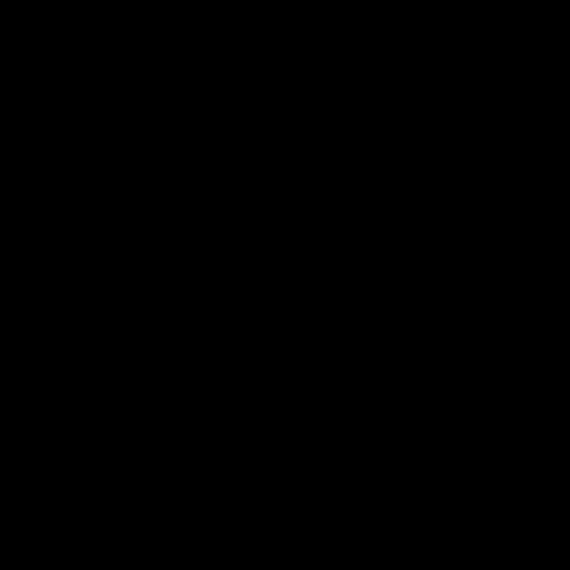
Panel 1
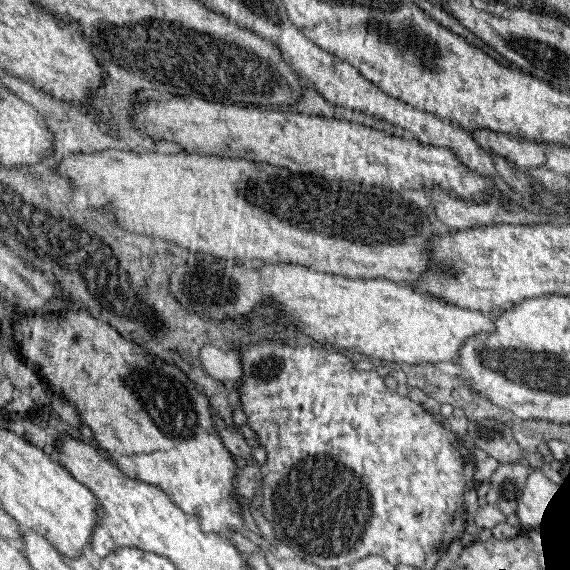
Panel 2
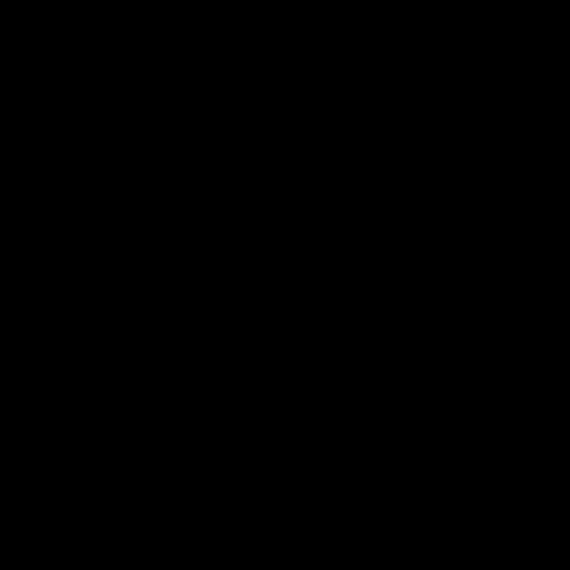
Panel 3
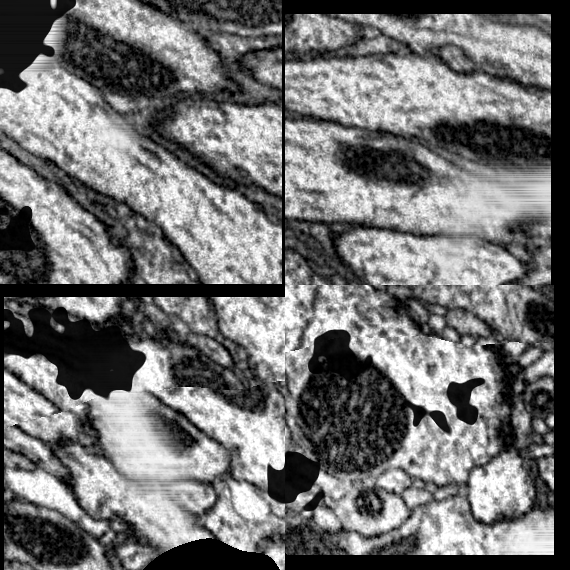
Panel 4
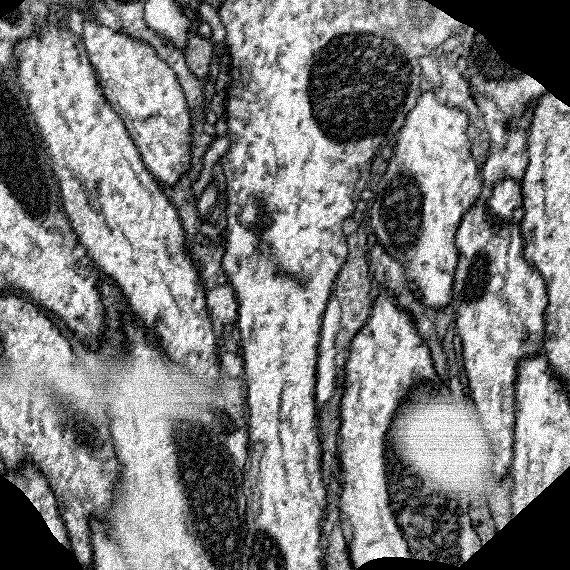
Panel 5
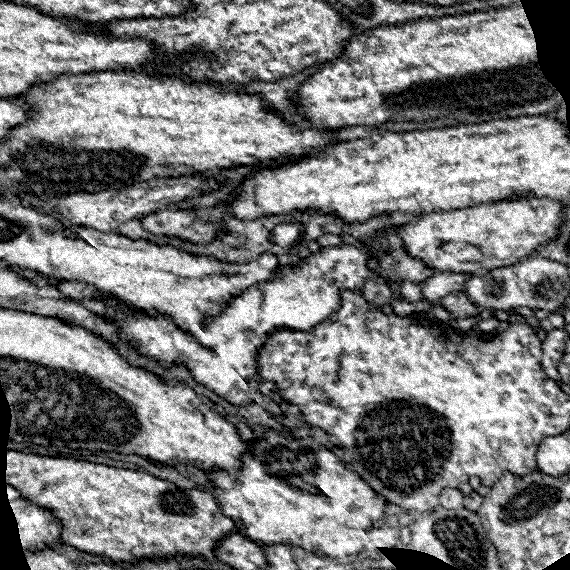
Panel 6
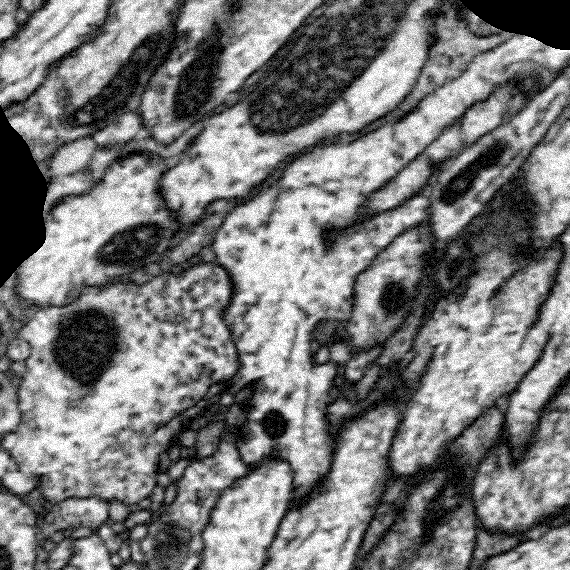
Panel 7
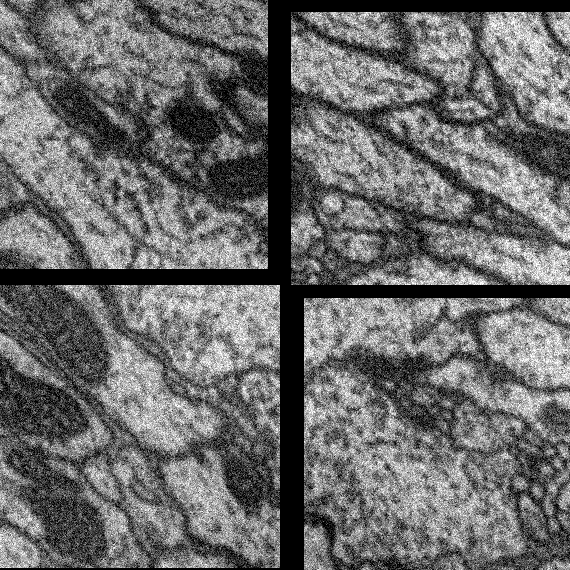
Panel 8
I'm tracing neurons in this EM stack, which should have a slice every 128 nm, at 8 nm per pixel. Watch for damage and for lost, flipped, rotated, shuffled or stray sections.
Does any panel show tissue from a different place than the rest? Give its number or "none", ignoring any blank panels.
none

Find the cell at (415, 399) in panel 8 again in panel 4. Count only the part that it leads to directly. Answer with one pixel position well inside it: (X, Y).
(465, 323)

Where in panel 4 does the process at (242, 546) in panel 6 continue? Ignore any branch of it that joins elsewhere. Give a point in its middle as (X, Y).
(195, 497)

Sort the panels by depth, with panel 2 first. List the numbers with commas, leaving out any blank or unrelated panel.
2, 4, 5, 6, 7, 8

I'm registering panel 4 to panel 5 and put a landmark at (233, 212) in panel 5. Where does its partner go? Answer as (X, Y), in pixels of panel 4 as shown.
(303, 272)

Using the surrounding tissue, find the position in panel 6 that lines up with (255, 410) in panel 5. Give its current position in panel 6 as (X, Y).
(125, 240)

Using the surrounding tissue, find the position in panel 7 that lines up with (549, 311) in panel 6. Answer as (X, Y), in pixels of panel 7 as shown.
(151, 529)

